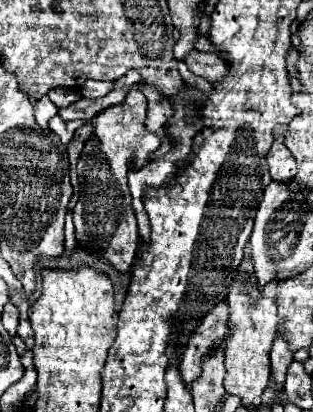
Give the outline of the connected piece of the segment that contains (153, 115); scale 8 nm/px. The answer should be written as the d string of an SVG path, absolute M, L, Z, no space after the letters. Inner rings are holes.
M141 85L141 91L147 99L147 117L145 117L145 129L151 133L159 133L161 127L167 123L167 119L173 115L173 103L169 97L161 95L151 85Z

